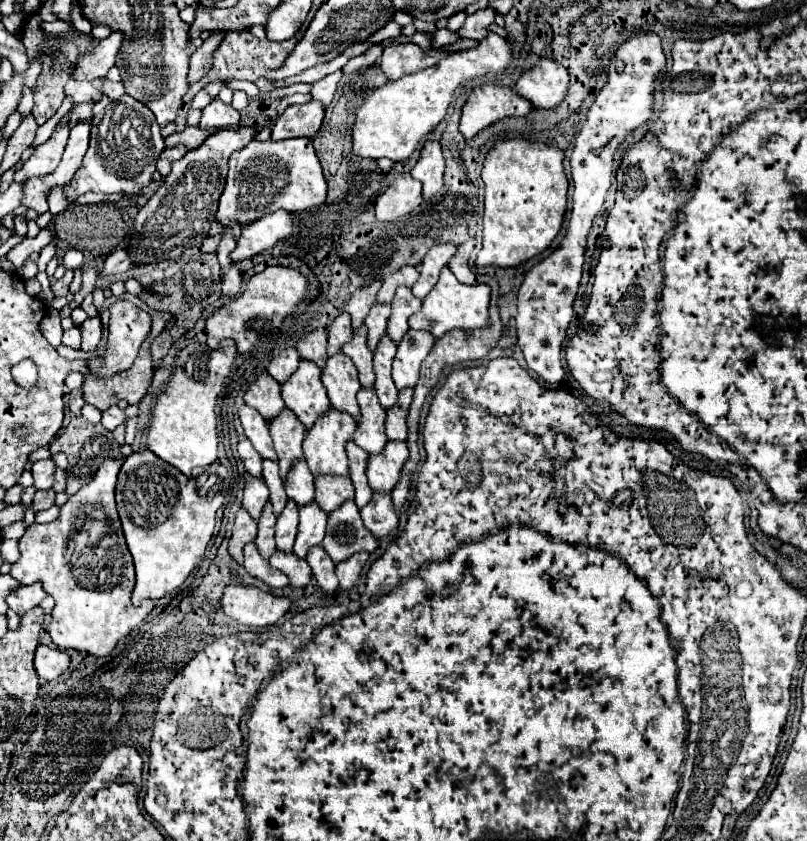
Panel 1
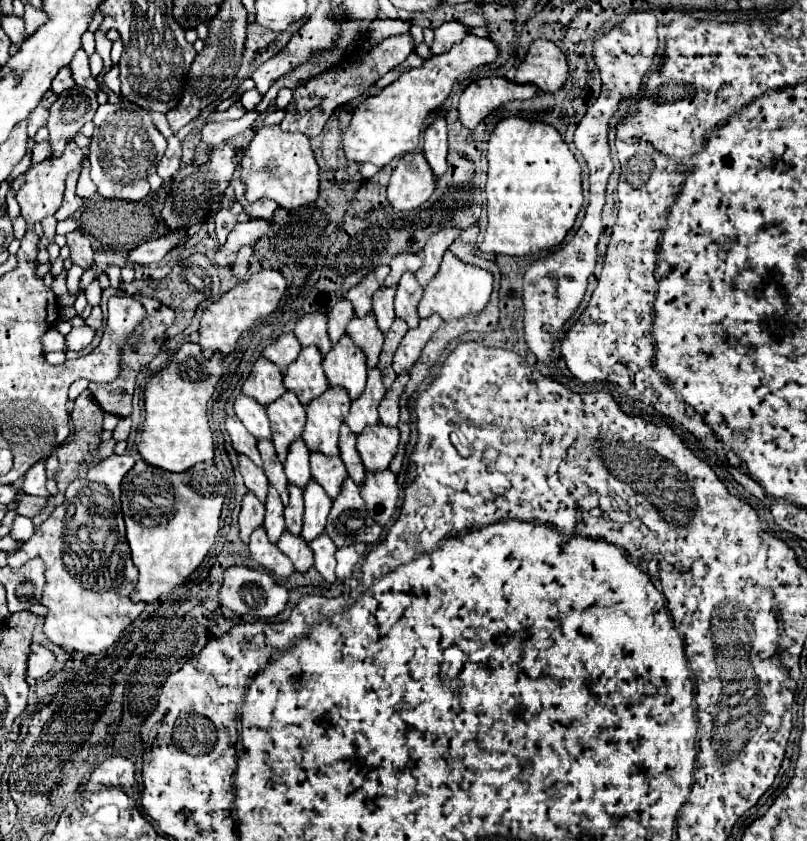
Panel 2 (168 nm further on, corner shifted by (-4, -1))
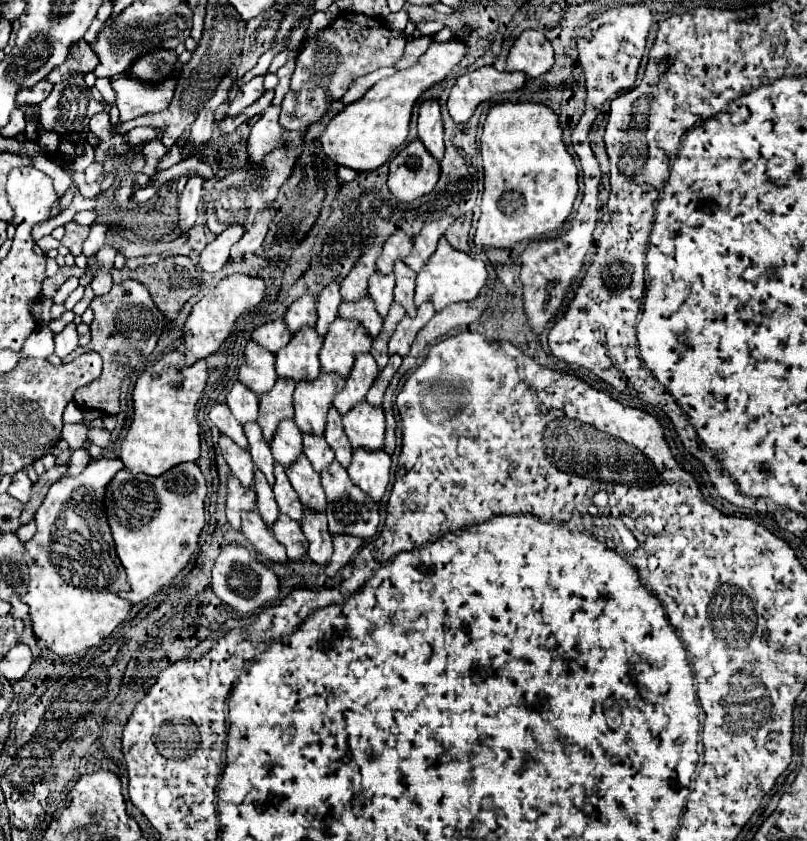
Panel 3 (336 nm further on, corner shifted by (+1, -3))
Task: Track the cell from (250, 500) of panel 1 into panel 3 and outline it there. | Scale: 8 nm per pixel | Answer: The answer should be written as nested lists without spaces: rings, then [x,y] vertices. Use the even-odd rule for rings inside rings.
[[[227,435],[219,437],[219,447],[221,453],[227,461],[227,465],[231,467],[231,473],[245,485],[251,487],[253,483],[253,459],[249,455],[249,451],[241,449],[235,441],[231,441]]]

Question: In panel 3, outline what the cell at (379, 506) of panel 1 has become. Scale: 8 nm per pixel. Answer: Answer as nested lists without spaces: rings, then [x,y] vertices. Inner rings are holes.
[[[357,447],[353,451],[353,459],[347,473],[355,481],[355,485],[359,485],[359,489],[363,489],[379,503],[389,483],[389,469],[391,457],[383,449],[369,451]]]

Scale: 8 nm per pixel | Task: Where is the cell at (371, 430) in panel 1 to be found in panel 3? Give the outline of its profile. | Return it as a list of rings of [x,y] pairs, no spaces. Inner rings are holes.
[[[371,353],[355,355],[355,363],[351,367],[351,373],[347,375],[347,383],[345,383],[343,391],[339,391],[333,397],[333,405],[337,407],[337,411],[341,415],[349,413],[349,409],[351,409],[351,405],[355,405],[355,401],[365,399],[367,389],[371,389],[377,371],[379,369],[377,369],[377,363],[371,357]]]

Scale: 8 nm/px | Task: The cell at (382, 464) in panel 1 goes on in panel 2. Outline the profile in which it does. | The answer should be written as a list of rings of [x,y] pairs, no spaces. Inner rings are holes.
[[[368,427],[364,435],[358,435],[358,453],[366,467],[366,473],[382,473],[388,469],[400,443],[400,431],[394,427]]]

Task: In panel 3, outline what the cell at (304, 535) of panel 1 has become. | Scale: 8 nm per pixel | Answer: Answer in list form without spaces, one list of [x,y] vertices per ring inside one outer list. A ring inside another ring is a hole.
[[[299,455],[289,467],[285,467],[285,473],[287,473],[293,489],[297,491],[305,511],[325,511],[327,503],[325,503],[325,493],[323,493],[321,481],[319,481],[319,473],[315,473],[315,469],[311,467],[311,461],[307,461],[307,457]]]

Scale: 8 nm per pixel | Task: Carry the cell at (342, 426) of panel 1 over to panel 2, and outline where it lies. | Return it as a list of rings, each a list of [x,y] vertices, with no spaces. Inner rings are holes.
[[[328,387],[326,395],[314,399],[306,407],[306,427],[304,427],[304,443],[308,451],[320,451],[328,457],[338,457],[338,439],[340,427],[350,411],[350,399],[344,391],[336,391],[336,387]]]

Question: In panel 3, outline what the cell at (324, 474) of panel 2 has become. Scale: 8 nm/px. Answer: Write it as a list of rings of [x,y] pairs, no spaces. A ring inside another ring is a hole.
[[[313,433],[303,435],[303,453],[307,455],[315,471],[323,471],[335,459],[335,453],[329,449],[327,441],[321,435]]]

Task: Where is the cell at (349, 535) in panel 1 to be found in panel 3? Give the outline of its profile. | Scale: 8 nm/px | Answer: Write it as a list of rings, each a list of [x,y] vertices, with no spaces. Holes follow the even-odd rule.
[[[335,459],[327,469],[321,471],[321,485],[327,493],[327,519],[329,519],[329,531],[331,535],[353,535],[361,539],[369,539],[377,533],[379,525],[379,507],[375,501],[365,495],[347,475],[347,471],[341,467],[341,463]]]

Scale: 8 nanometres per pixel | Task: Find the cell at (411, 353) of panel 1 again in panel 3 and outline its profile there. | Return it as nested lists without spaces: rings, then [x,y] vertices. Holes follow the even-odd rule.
[[[427,301],[419,307],[417,315],[415,317],[409,317],[405,315],[397,327],[395,327],[395,333],[391,335],[389,339],[389,353],[399,353],[401,357],[405,357],[409,353],[409,347],[417,335],[417,331],[435,315],[435,309],[433,305]]]

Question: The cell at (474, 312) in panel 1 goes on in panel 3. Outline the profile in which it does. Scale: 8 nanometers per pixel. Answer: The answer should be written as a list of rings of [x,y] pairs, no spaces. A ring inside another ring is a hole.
[[[441,237],[439,245],[437,245],[437,251],[429,257],[427,265],[423,265],[423,269],[417,273],[415,305],[419,307],[421,303],[431,301],[435,305],[435,311],[441,311],[451,303],[473,301],[479,295],[479,291],[483,289],[485,281],[487,281],[485,263],[481,259],[469,257],[467,253],[451,247],[449,241],[445,237]]]

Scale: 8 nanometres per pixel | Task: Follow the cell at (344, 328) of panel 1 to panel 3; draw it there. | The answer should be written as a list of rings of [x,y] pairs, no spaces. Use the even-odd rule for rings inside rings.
[[[333,281],[329,283],[327,287],[323,287],[323,291],[319,293],[317,297],[317,313],[319,313],[319,319],[315,323],[315,329],[319,331],[319,335],[325,335],[331,321],[335,321],[337,317],[337,311],[339,311],[339,305],[341,305],[341,293],[339,293],[339,283]]]

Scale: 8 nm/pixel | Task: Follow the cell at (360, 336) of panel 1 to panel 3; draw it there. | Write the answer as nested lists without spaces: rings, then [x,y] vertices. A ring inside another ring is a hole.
[[[365,295],[359,301],[351,301],[351,303],[343,301],[341,307],[339,307],[339,317],[361,321],[361,325],[365,325],[373,337],[377,337],[377,333],[379,333],[379,329],[383,325],[383,319],[377,313],[375,303],[371,301],[369,295]]]

